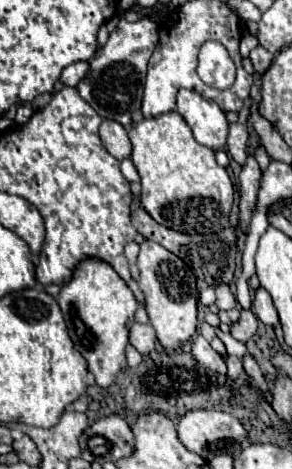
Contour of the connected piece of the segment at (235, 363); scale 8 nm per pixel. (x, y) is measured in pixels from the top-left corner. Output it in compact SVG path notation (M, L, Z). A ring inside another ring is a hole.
M227 356L225 361L227 366L227 377L230 377L230 379L234 381L243 371L242 360L235 356Z

